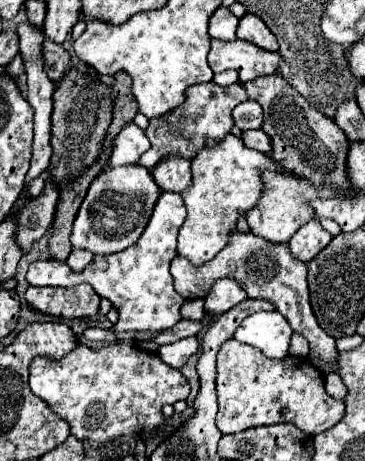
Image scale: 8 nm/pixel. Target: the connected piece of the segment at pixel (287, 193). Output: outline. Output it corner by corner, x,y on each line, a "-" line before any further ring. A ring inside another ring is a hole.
264,172
264,186
266,188
262,200
254,210
248,212
246,220
256,236
262,236
272,244
288,244
290,238
296,234
296,230
314,218
314,210
308,206
308,200
334,198
340,194
340,190
336,188
316,188
304,178
292,174
280,174
280,172

